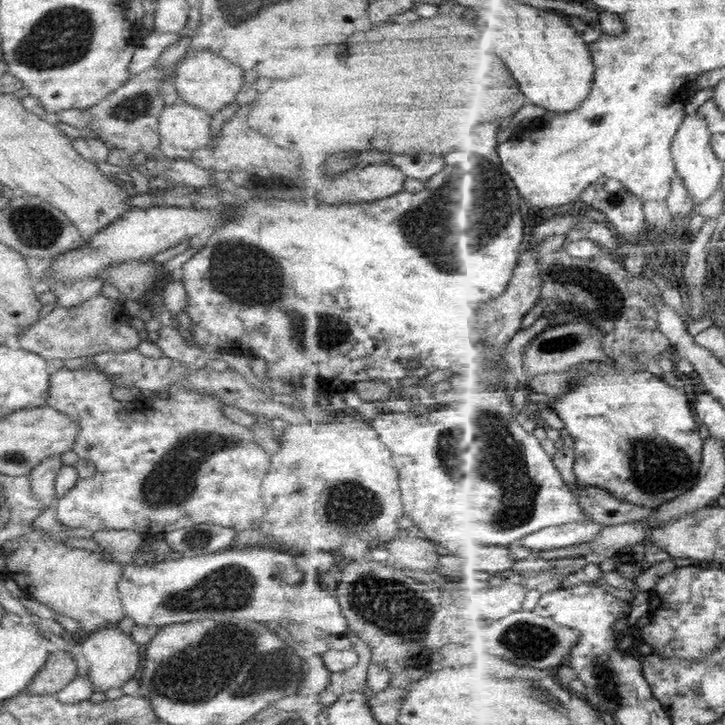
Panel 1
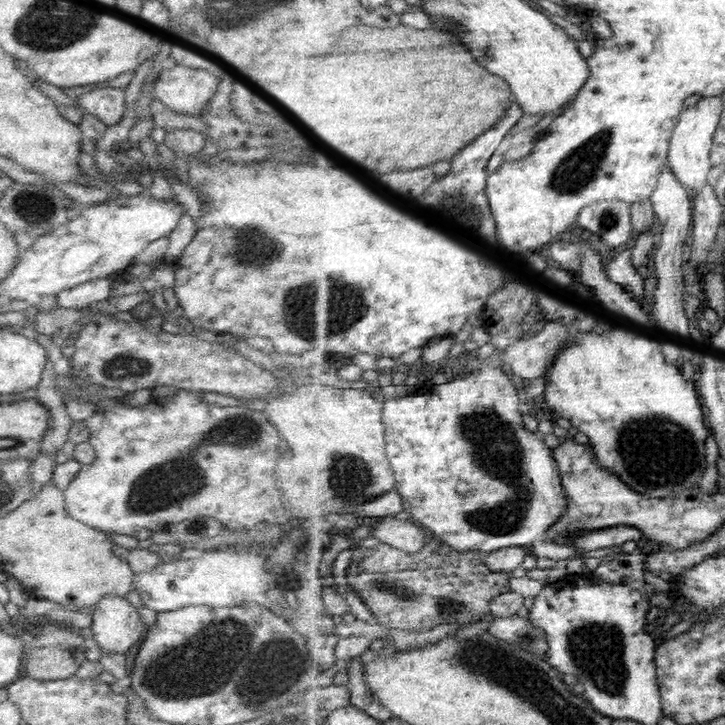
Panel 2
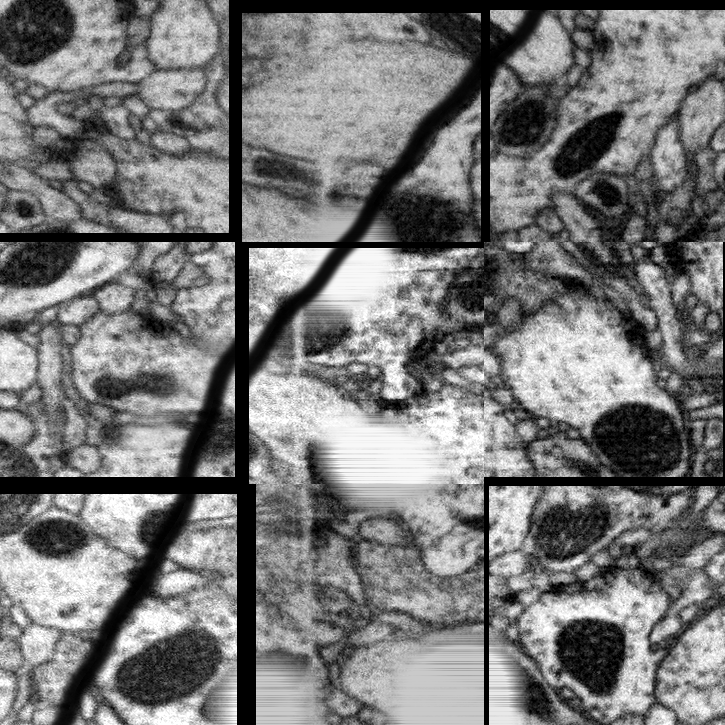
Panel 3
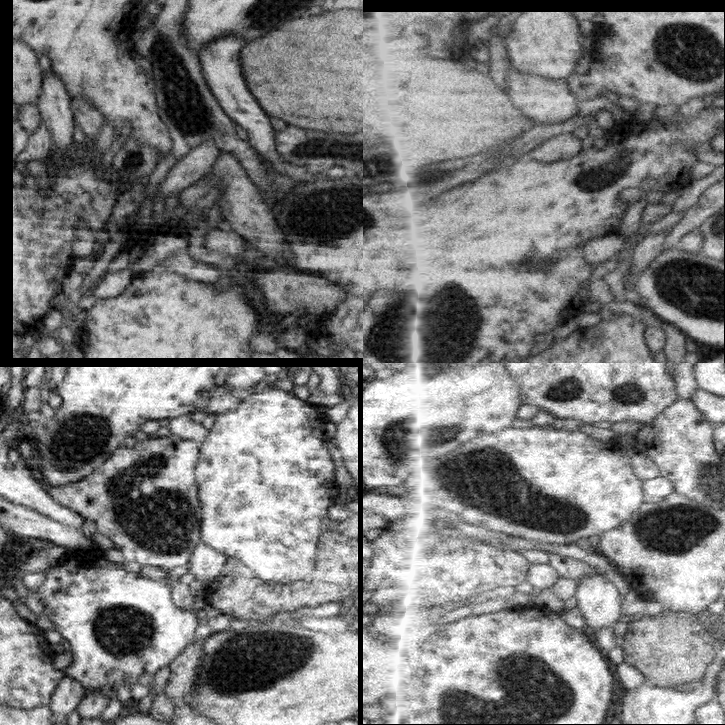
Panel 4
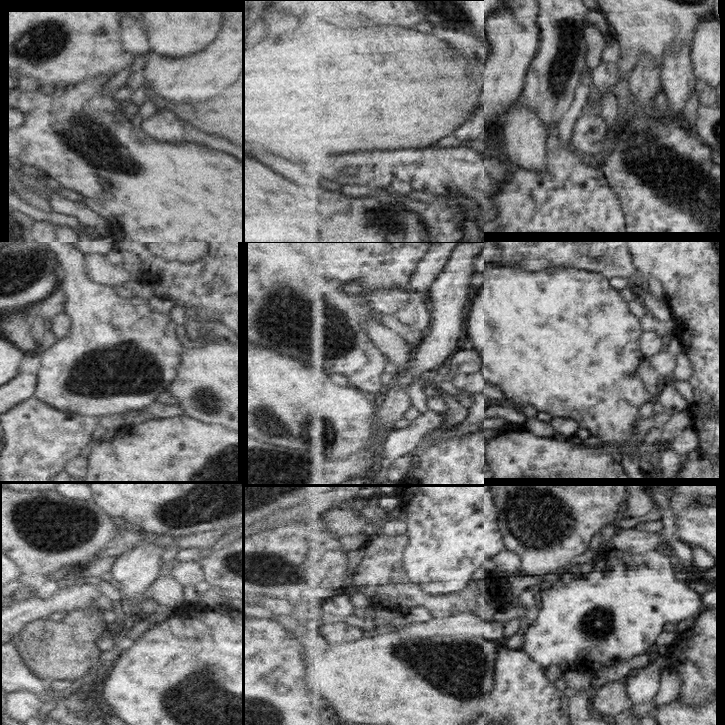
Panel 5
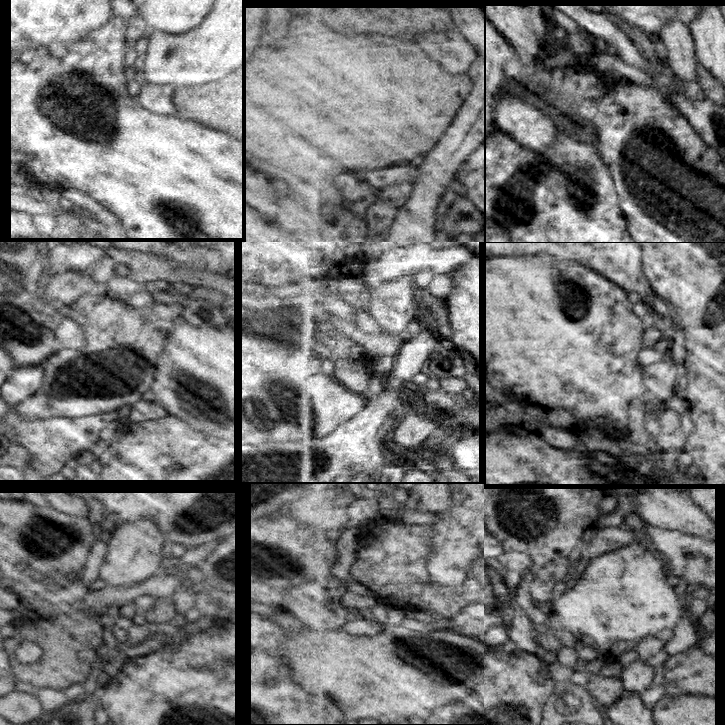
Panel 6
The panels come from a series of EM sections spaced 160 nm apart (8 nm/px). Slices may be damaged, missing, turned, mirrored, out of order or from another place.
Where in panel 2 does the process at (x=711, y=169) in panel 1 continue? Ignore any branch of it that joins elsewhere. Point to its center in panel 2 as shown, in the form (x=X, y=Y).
(x=691, y=147)

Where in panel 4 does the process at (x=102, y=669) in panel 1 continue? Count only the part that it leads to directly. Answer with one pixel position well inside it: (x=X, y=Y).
(x=599, y=600)

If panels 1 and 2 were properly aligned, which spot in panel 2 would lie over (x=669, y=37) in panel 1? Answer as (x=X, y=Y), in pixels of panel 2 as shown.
(x=666, y=51)

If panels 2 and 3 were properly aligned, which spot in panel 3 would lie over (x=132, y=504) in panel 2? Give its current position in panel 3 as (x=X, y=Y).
(x=146, y=533)

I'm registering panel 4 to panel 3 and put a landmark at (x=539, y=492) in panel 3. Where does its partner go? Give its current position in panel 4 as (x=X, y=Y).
(x=178, y=490)

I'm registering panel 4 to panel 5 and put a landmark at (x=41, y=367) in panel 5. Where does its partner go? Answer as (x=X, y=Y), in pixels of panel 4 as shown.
(x=679, y=377)

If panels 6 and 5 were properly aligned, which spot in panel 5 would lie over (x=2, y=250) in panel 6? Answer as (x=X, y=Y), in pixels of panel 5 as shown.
(x=6, y=250)

